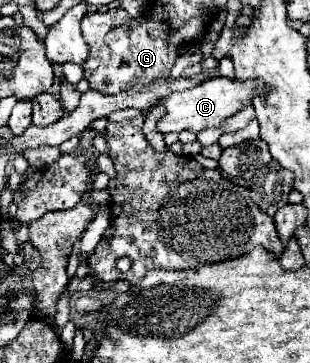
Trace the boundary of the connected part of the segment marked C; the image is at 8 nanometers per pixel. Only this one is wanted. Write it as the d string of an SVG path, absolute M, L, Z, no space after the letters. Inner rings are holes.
M210 78L190 90L184 92L172 92L170 96L162 98L166 104L166 114L158 120L158 132L168 134L168 132L182 132L182 130L192 130L200 132L206 128L220 128L220 124L234 116L238 110L244 106L252 104L252 98L256 94L268 92L268 86L264 82L240 82L240 80L230 80L230 78Z

